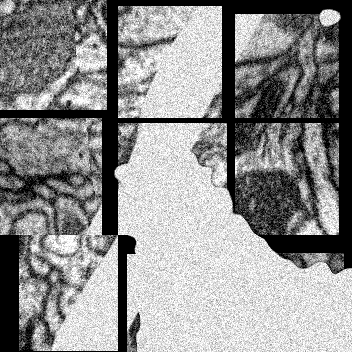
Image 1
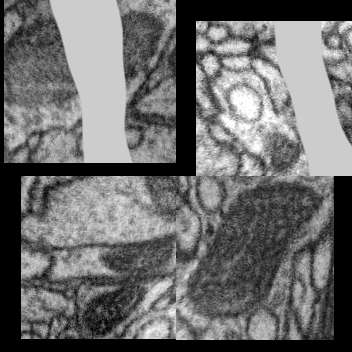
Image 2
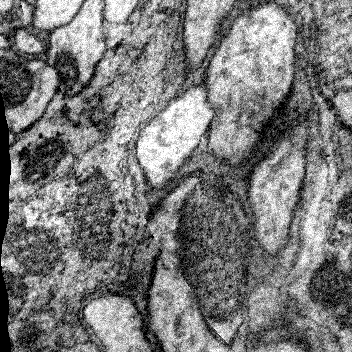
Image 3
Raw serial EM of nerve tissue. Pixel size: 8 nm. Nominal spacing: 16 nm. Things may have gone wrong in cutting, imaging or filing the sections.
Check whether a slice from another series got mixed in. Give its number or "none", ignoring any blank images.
3

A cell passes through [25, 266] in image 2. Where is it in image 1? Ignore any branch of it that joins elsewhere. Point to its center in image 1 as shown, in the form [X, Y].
[95, 53]

